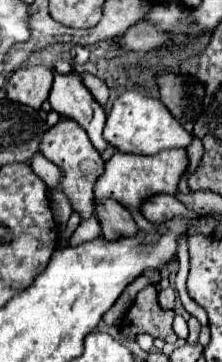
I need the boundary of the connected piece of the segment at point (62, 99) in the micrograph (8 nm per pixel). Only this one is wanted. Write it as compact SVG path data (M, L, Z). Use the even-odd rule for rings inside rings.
M53 70L53 88L49 94L51 108L75 120L89 134L93 146L103 152L109 144L103 140L105 110L95 102L91 92L83 86L81 76L75 72L59 74Z

